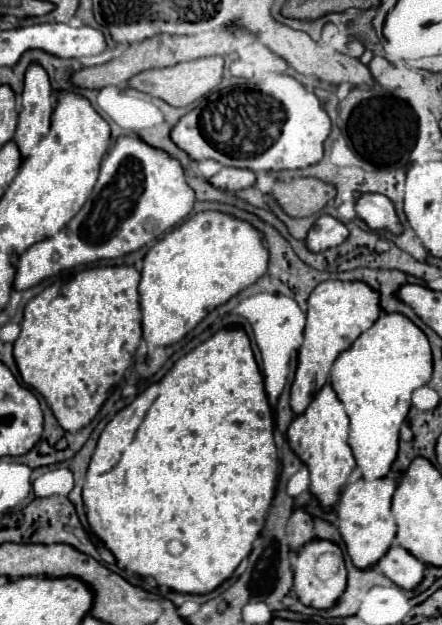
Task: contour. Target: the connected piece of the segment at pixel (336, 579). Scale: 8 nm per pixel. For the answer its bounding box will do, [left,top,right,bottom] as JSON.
[293,539,347,609]

